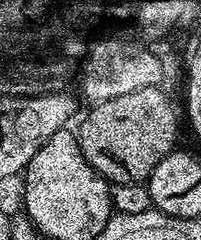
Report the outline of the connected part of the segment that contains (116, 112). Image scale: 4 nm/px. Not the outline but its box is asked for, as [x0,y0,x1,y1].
[78,86,182,184]

